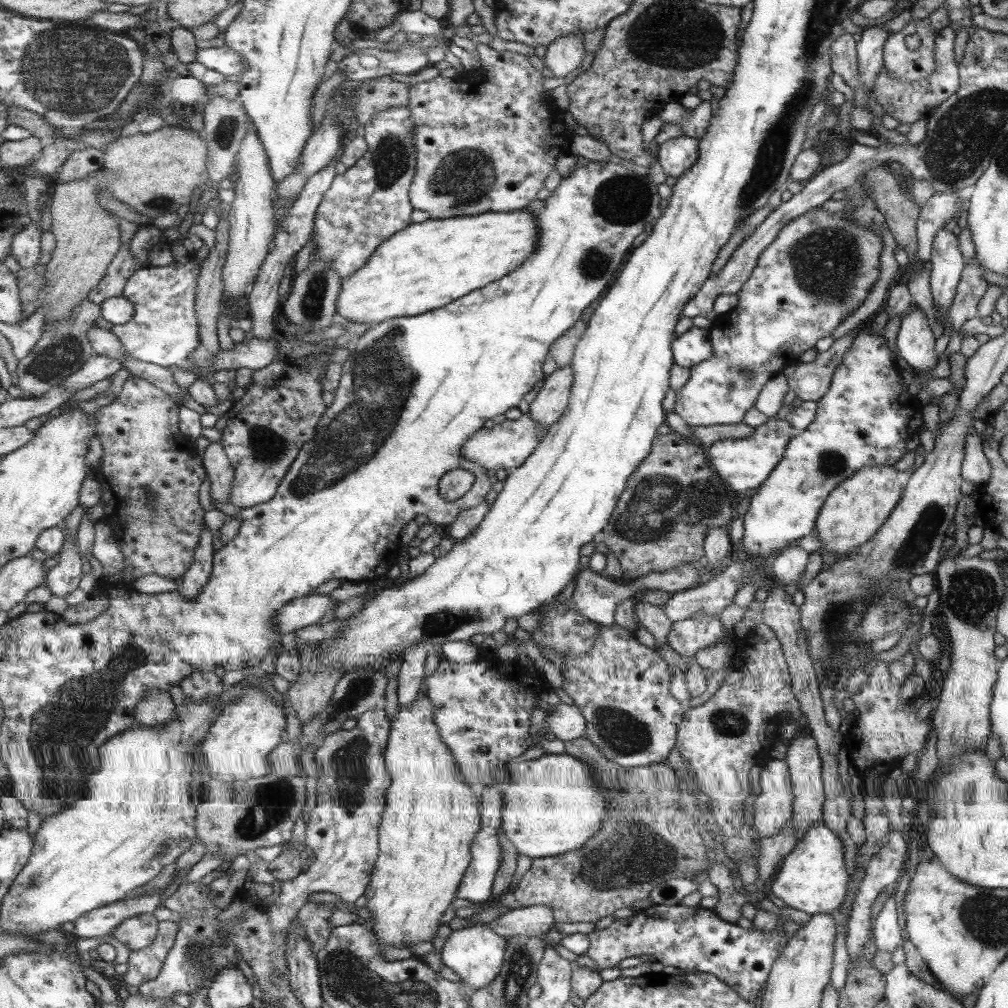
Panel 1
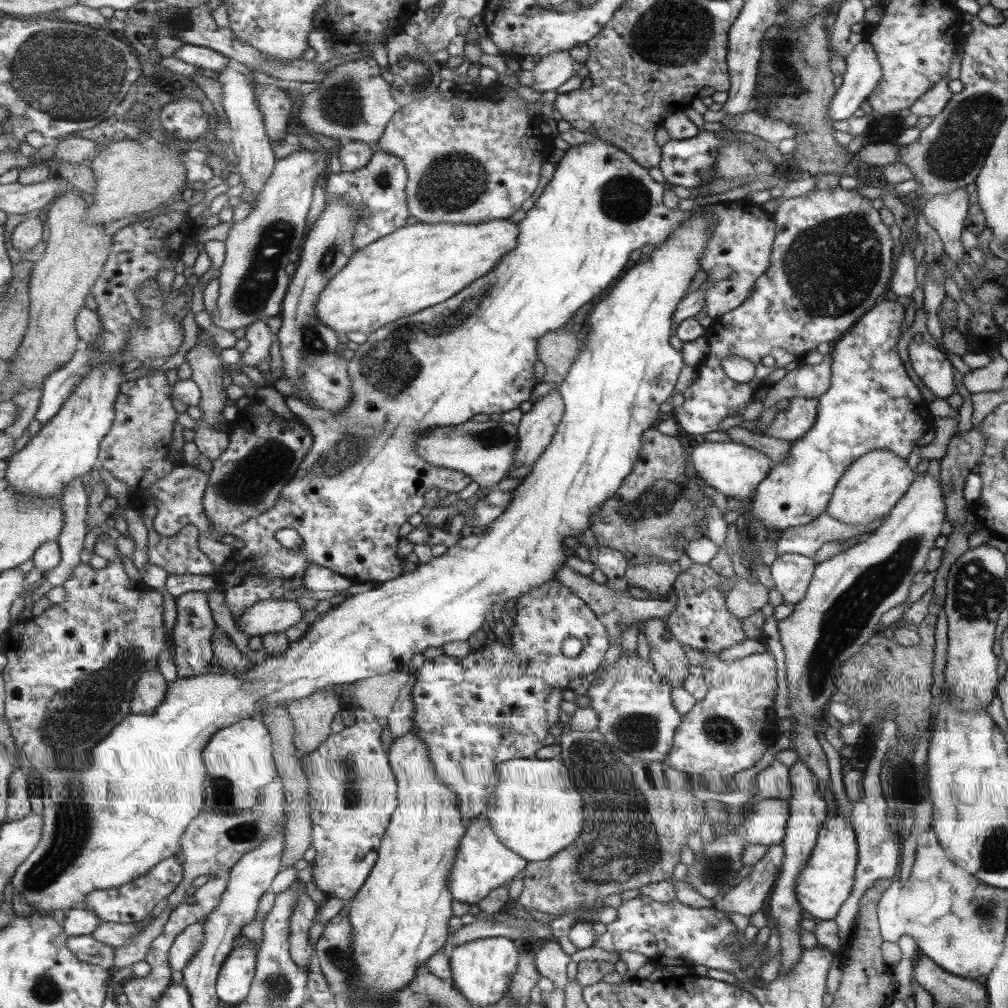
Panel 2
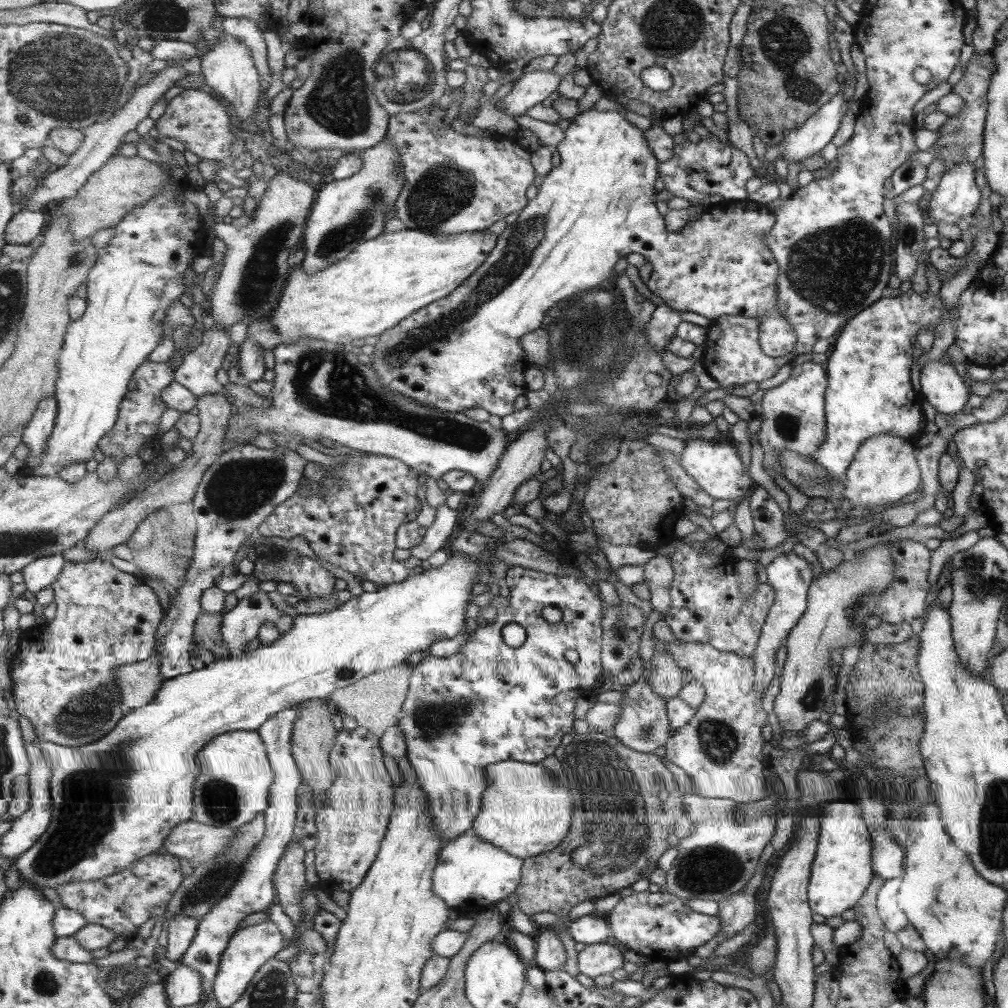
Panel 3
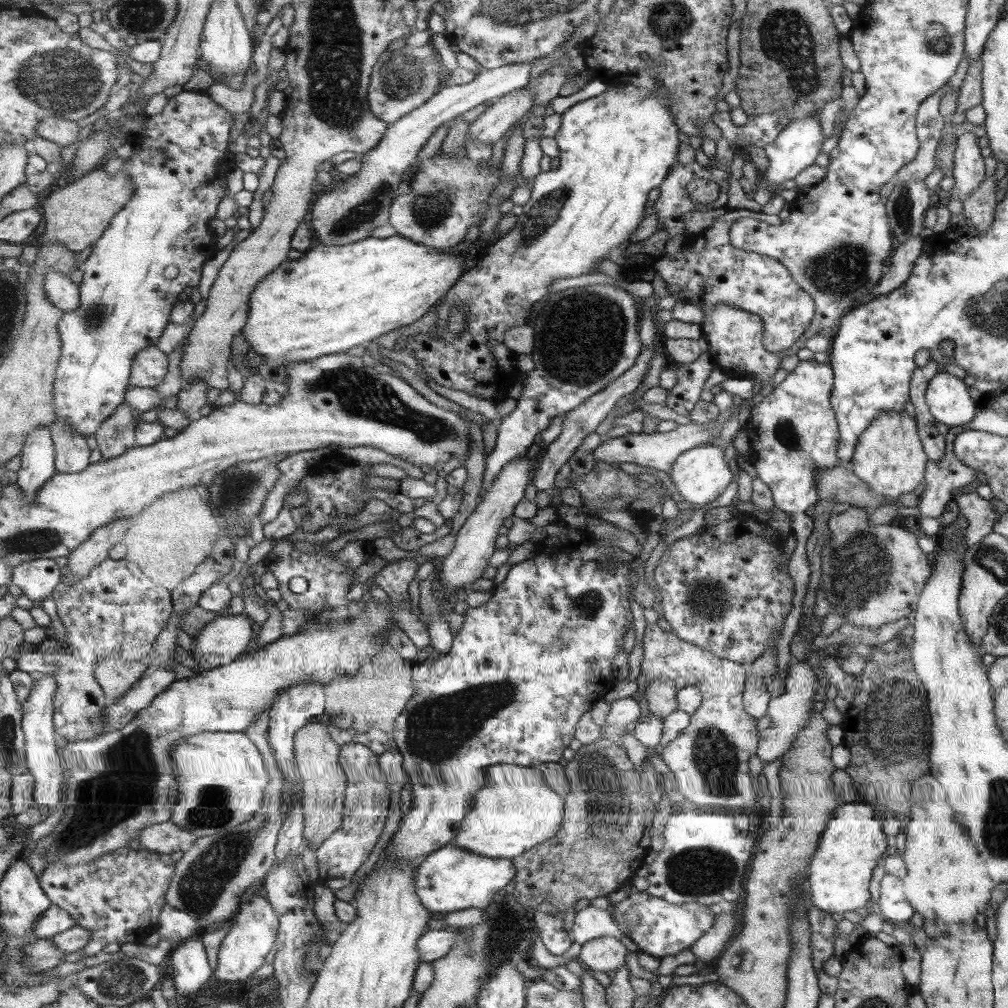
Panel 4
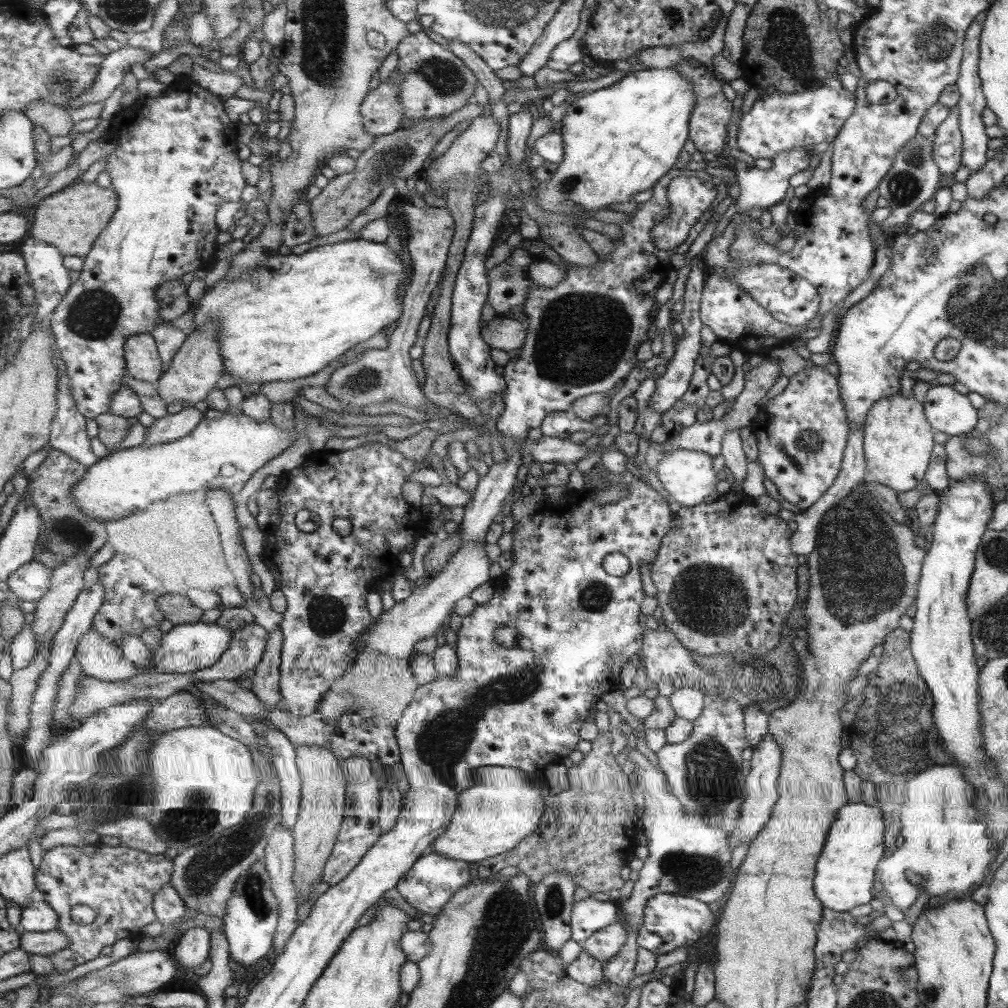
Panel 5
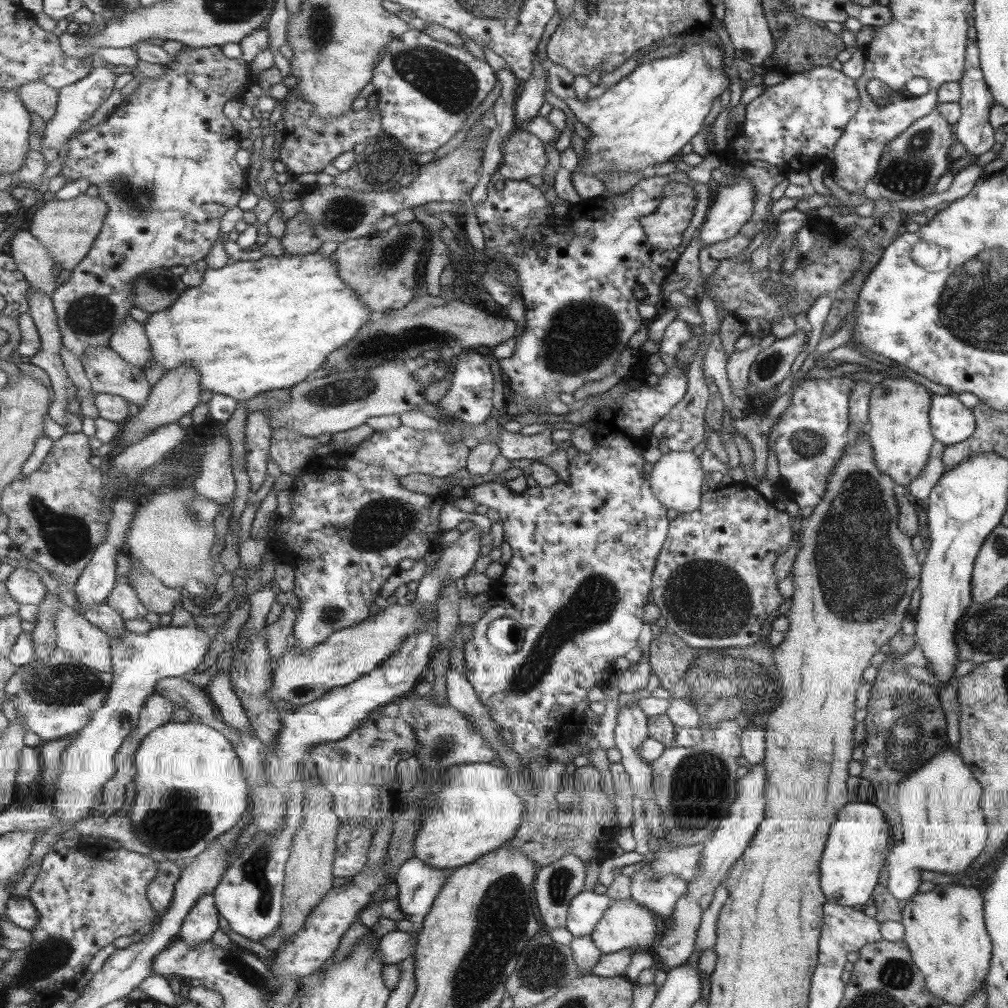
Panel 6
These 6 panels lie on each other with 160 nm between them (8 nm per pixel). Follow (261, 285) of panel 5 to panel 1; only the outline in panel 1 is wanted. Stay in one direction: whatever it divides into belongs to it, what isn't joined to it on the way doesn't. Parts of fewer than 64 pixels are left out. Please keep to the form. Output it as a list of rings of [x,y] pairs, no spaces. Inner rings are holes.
[[[527,209],[490,211],[475,216],[427,219],[413,223],[385,241],[362,270],[343,280],[338,312],[343,323],[379,324],[392,318],[417,316],[459,300],[474,290],[485,288],[493,281],[519,268],[536,250],[538,242],[537,218]]]

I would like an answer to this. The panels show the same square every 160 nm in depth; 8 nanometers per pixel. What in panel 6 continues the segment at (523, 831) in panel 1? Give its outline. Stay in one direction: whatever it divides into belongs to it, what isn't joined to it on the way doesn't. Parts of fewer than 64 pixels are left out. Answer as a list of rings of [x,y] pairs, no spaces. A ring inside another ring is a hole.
[[[477,762],[452,766],[443,774],[437,794],[439,794],[441,806],[438,806],[435,814],[428,816],[418,832],[415,843],[416,856],[433,869],[447,870],[455,867],[457,869],[457,867],[476,862],[485,854],[494,852],[506,842],[510,842],[523,823],[524,804],[520,796],[506,781],[506,770],[492,763]]]

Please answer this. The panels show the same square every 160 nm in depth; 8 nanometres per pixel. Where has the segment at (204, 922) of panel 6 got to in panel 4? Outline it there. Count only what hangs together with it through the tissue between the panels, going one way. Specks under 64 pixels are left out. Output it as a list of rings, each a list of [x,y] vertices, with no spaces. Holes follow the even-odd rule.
[[[201,933],[172,950],[166,961],[173,975],[176,996],[190,997],[204,988],[213,977],[214,969],[209,964]]]

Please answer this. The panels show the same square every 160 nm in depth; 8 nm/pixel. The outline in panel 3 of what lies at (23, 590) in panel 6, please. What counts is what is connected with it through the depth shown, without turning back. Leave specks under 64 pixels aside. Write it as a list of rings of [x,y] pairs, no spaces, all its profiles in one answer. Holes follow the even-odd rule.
[[[55,553],[42,556],[26,566],[23,570],[23,578],[28,591],[37,594],[49,584],[52,585],[62,575],[66,563],[63,553]]]

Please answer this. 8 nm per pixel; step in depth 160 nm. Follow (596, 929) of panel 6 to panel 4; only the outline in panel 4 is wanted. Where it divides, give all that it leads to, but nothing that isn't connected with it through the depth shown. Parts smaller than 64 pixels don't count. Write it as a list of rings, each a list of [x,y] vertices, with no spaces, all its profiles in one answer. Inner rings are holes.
[[[609,936],[585,942],[579,952],[579,960],[593,972],[611,972],[624,965],[629,945]]]

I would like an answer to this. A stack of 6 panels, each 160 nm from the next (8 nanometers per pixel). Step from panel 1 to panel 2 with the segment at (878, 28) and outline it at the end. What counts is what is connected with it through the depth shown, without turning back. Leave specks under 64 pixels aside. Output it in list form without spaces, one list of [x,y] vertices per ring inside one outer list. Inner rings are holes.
[[[863,39],[855,46],[850,46],[849,54],[844,60],[845,73],[830,104],[830,115],[834,121],[858,114],[859,104],[866,100],[881,78],[881,65],[867,43]]]

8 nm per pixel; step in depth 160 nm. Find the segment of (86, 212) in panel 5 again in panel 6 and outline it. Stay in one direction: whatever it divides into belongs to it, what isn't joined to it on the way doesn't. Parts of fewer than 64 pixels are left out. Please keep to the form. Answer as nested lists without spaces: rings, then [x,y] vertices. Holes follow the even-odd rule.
[[[79,194],[68,200],[46,197],[44,206],[32,216],[28,230],[51,251],[61,268],[73,272],[91,252],[97,235],[104,229],[110,210],[107,203],[99,196],[85,194]]]

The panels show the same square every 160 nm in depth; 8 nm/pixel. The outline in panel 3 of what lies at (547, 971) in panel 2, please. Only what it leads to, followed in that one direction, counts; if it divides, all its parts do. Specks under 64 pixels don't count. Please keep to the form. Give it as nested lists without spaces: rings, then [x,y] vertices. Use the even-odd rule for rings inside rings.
[[[539,929],[538,936],[535,937],[535,947],[535,955],[529,959],[542,971],[559,970],[564,965],[564,947],[552,931]]]

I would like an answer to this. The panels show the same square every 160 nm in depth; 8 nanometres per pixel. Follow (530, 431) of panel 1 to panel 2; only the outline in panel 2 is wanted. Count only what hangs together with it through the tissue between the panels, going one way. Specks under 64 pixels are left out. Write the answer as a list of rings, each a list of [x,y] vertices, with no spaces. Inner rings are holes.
[[[487,420],[487,422],[470,421],[463,425],[453,427],[437,427],[423,437],[417,439],[417,454],[437,466],[437,468],[449,468],[469,474],[476,481],[479,489],[484,490],[483,498],[499,480],[505,478],[513,463],[513,453],[516,451],[517,431],[515,426],[498,420]]]

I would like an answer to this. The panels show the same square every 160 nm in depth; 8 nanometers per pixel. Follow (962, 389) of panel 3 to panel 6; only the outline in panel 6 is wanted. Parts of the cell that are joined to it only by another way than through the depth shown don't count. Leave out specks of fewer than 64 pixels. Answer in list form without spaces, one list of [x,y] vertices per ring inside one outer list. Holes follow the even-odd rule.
[[[933,394],[928,422],[933,438],[943,446],[966,440],[975,429],[971,409],[965,408],[953,394]]]

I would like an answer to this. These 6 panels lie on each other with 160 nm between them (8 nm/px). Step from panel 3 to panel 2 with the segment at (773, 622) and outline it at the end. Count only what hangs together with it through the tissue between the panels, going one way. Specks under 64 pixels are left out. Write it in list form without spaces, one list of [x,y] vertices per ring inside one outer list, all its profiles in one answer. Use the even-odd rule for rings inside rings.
[[[800,554],[776,556],[770,564],[774,589],[782,596],[783,604],[795,604],[802,599],[811,580],[816,562]]]

